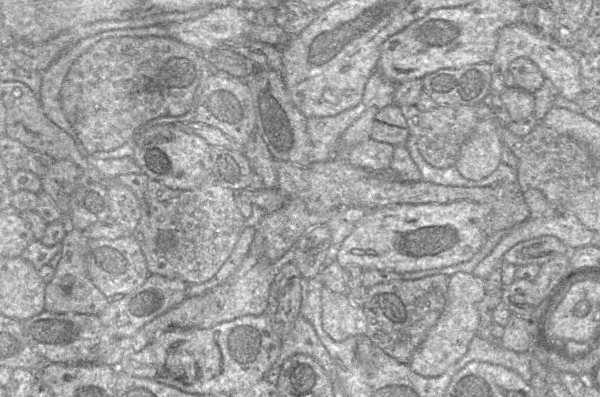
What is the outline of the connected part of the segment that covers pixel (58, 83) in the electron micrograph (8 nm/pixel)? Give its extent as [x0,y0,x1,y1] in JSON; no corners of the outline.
[38,26,169,146]

